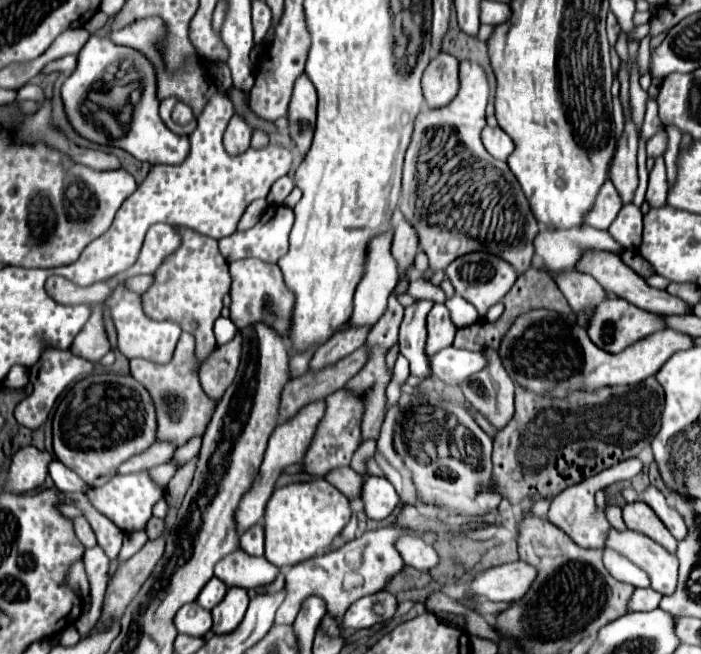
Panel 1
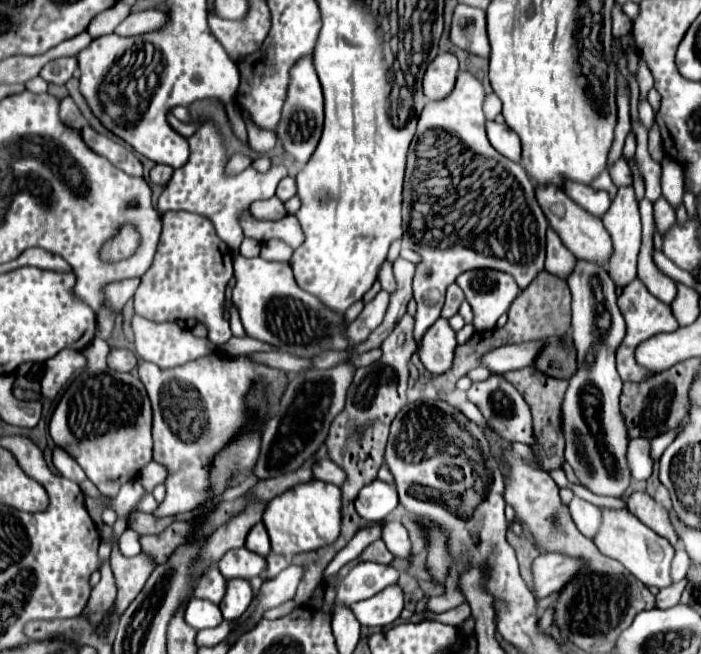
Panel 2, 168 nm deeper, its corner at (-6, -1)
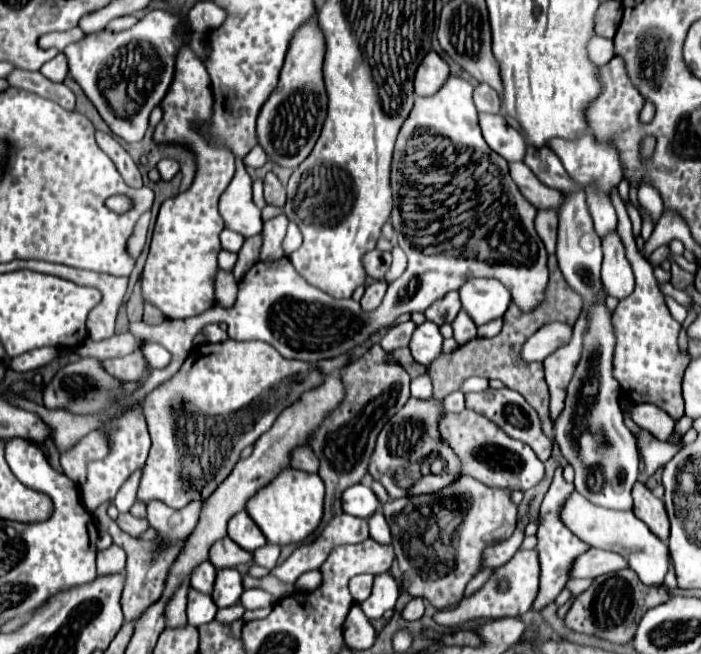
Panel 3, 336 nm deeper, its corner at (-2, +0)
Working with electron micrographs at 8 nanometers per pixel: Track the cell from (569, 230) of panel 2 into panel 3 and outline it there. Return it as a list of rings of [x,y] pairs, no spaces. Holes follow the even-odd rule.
[[[510,163],[510,175],[514,183],[518,183],[518,189],[522,195],[538,209],[558,209],[562,203],[562,193],[554,191],[552,187],[546,187],[540,183],[534,173],[524,163]]]

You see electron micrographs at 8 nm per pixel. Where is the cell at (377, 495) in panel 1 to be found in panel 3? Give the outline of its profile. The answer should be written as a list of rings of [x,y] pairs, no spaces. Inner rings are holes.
[[[362,483],[348,487],[346,495],[342,495],[342,511],[354,517],[368,519],[378,509],[378,505],[378,497],[372,493],[370,487]]]

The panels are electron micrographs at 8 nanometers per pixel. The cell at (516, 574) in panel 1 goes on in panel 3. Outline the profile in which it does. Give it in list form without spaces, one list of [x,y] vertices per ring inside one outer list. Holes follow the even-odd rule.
[[[590,549],[584,555],[580,555],[572,567],[572,577],[598,577],[606,575],[618,569],[626,569],[628,563],[622,559],[622,555],[614,551],[602,551],[602,549]]]

